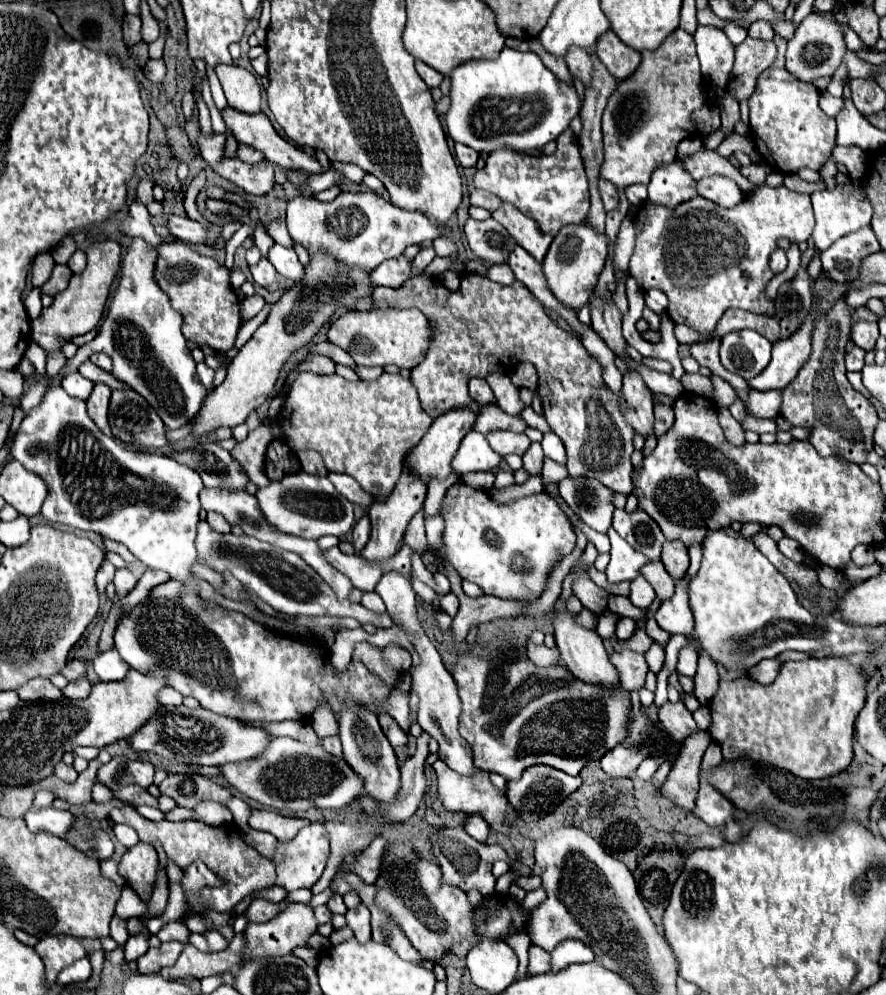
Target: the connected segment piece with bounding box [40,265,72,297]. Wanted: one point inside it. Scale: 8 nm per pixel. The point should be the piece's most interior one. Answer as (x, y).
(61, 275)

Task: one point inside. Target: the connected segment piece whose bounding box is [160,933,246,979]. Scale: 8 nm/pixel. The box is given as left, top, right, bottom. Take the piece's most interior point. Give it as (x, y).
(191, 961)

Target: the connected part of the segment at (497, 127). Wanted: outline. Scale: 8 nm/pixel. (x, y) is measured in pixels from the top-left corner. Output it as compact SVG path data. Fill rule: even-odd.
M504 47L498 59L492 61L466 61L458 65L450 75L450 107L446 111L448 135L456 143L464 143L478 153L492 153L498 149L512 151L536 151L546 143L558 139L566 131L572 117L578 115L578 95L574 87L558 81L550 69L544 67L542 59L528 51L516 51Z

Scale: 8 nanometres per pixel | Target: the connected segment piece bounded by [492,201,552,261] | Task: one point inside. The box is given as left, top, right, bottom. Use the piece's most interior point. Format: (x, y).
(527, 234)

